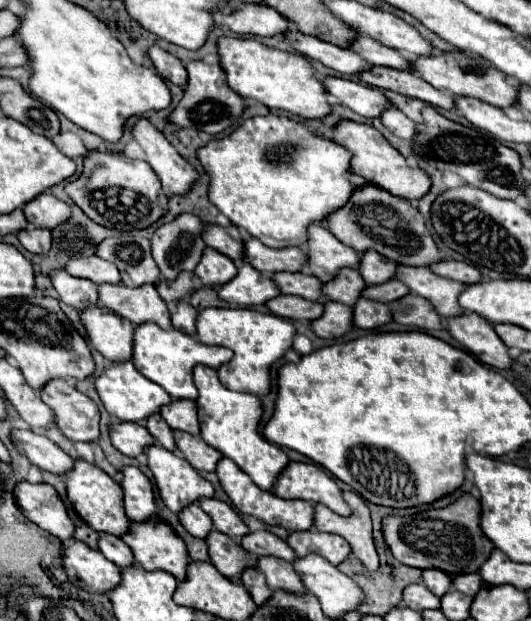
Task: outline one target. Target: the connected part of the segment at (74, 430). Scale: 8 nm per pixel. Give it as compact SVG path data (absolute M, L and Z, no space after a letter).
M52 380L42 390L42 400L54 410L58 428L72 442L96 442L100 436L98 406L66 380Z

